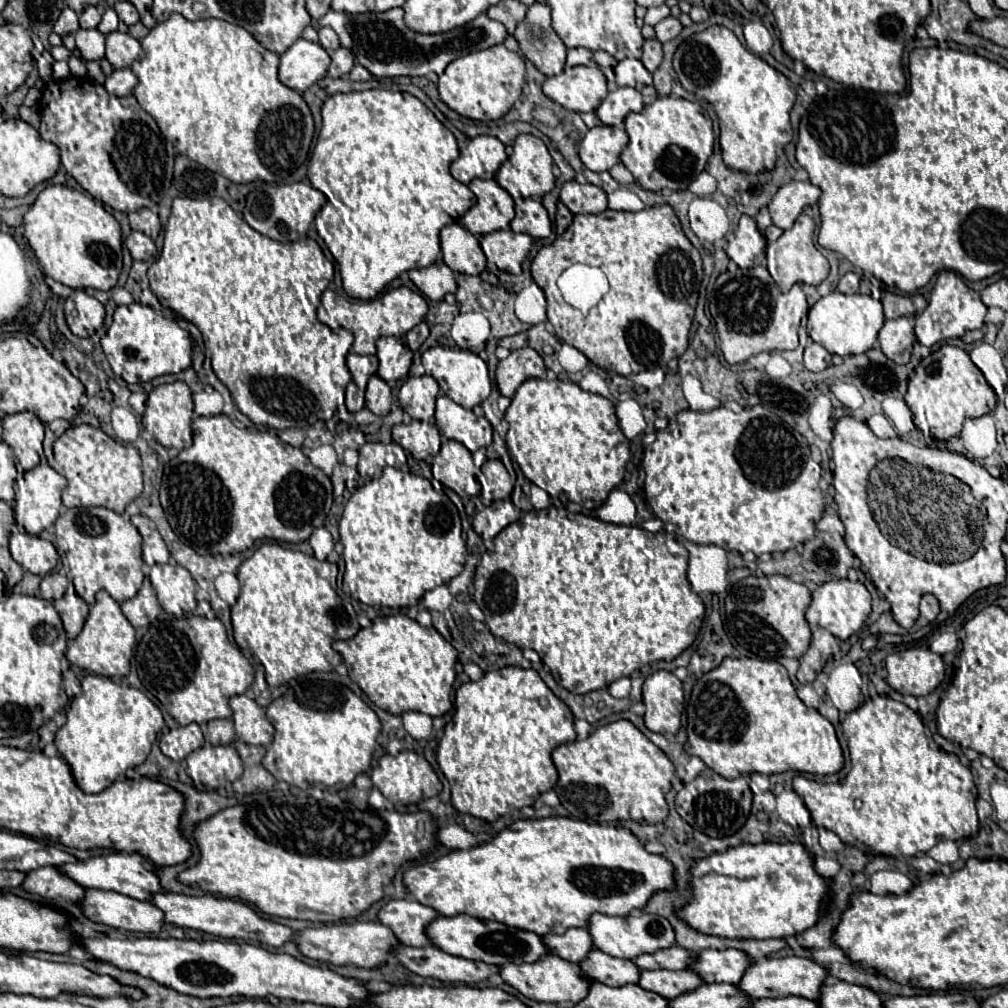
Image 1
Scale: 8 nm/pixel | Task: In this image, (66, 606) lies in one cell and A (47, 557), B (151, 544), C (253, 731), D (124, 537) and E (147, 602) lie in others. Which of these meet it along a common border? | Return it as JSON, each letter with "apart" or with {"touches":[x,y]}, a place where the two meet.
{"A":"apart","B":"apart","C":"apart","D":{"touches":[81,597]},"E":"apart"}

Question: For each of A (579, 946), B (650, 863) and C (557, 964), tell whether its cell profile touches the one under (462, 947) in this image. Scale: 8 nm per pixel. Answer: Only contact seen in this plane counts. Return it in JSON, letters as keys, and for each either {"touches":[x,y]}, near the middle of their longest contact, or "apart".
{"A":{"touches":[546,944]},"B":{"touches":[493,920]},"C":{"touches":[526,962]}}

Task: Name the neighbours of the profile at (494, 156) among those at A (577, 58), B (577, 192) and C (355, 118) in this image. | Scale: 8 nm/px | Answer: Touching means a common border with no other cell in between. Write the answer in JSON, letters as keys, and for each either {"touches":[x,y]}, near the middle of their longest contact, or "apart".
{"A":"apart","B":"apart","C":{"touches":[452,174]}}

